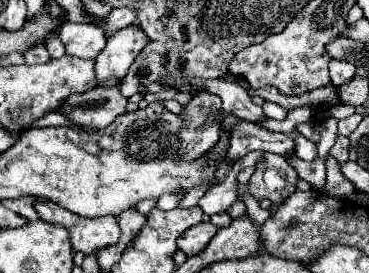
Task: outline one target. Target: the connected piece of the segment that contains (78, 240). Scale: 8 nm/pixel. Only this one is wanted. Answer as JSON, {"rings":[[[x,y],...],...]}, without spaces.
{"rings":[[[37,198],[35,210],[39,212],[41,220],[67,228],[73,248],[83,254],[91,254],[95,250],[115,246],[121,238],[121,228],[115,216],[83,218],[79,214],[61,208],[59,204],[47,198]]]}

